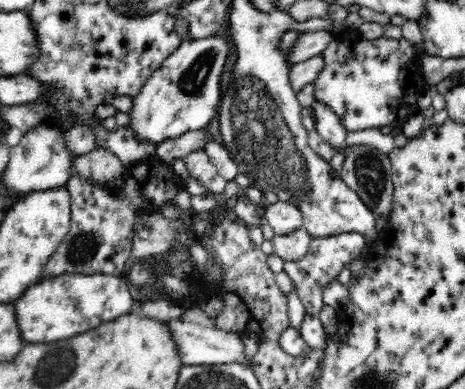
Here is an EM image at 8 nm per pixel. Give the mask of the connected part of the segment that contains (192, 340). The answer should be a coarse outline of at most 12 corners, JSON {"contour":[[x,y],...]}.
{"contour":[[200,307],[164,324],[183,366],[248,364]]}

